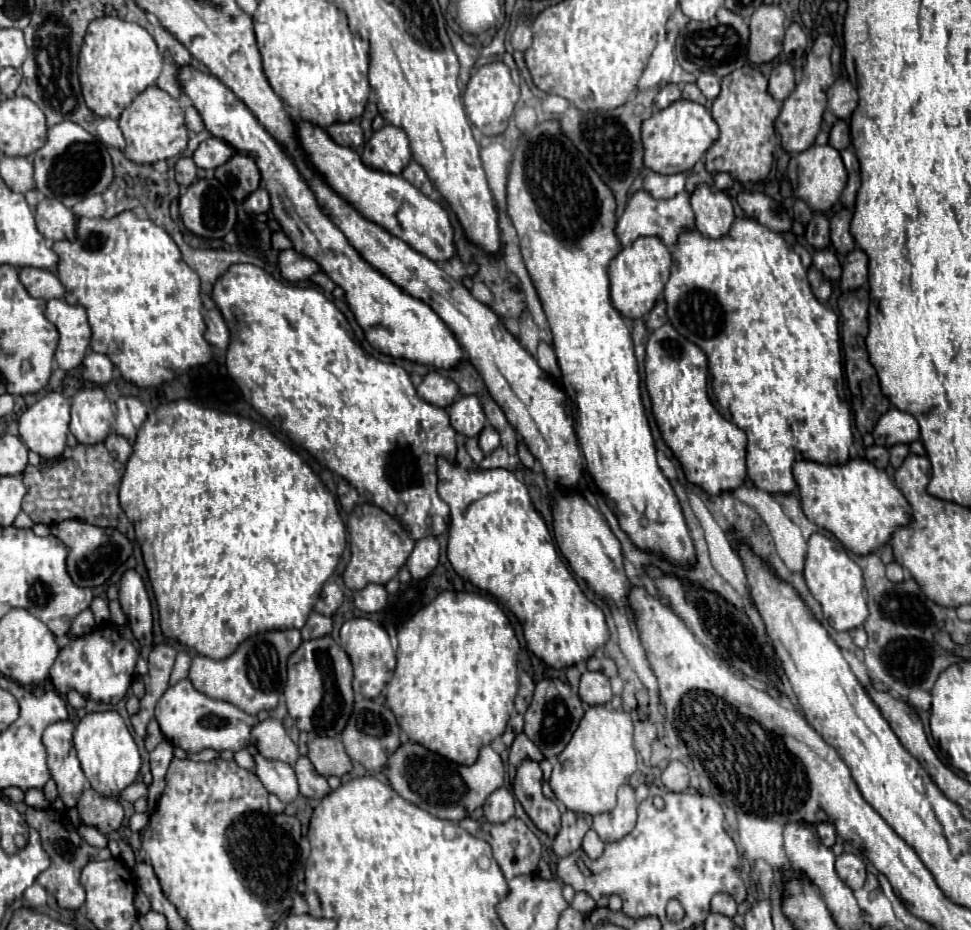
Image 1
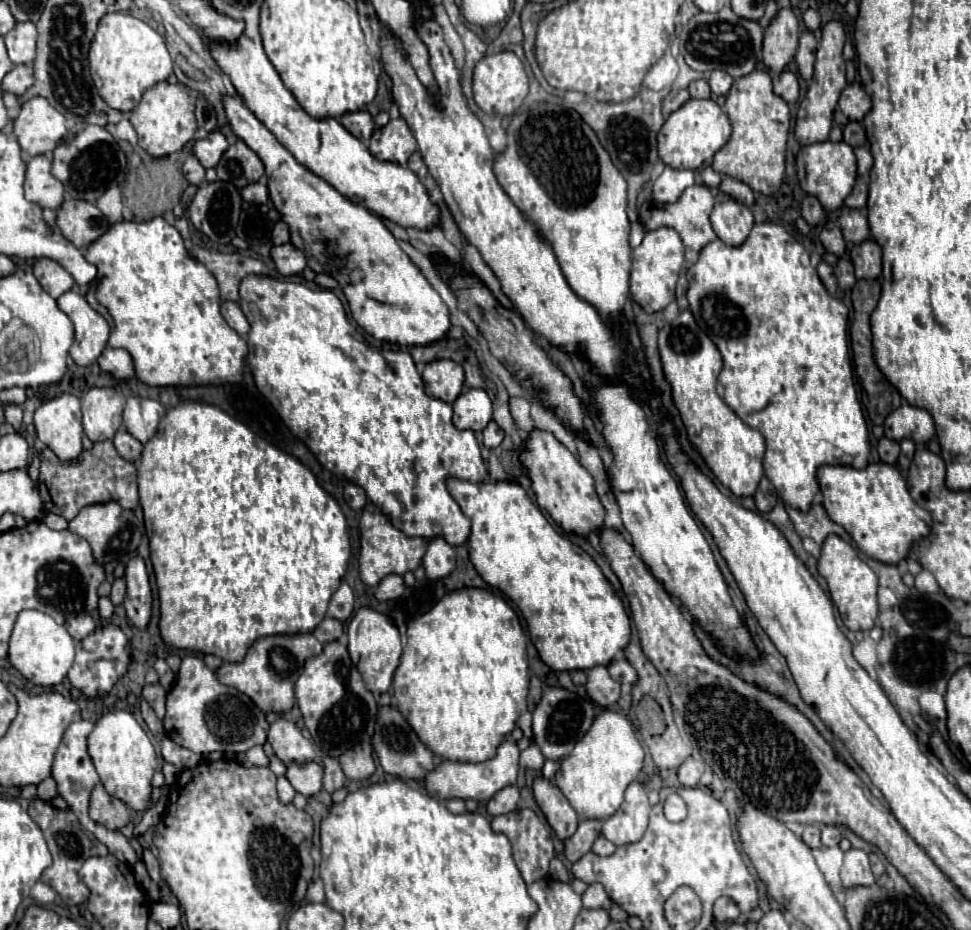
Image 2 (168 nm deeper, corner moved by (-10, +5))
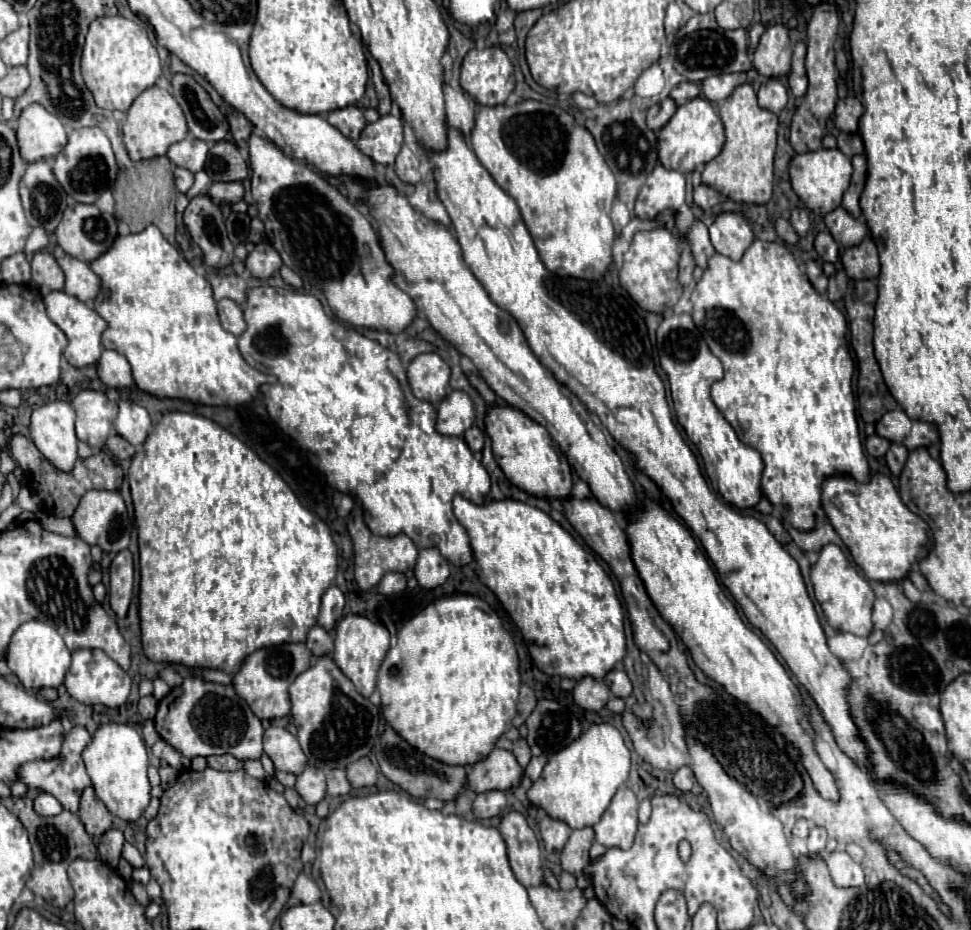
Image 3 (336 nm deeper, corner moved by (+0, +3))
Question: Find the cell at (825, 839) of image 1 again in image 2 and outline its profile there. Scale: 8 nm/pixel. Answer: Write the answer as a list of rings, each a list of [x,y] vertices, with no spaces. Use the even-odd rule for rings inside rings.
[[[822,826],[822,844],[824,846],[838,846],[842,840],[842,834],[836,826]]]

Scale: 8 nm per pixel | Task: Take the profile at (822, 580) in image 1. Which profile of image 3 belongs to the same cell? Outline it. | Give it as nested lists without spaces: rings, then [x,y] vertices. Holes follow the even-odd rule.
[[[828,544],[820,552],[820,560],[812,566],[812,586],[814,596],[822,606],[828,624],[842,632],[852,632],[856,636],[868,636],[872,632],[872,606],[874,592],[864,576],[848,562],[844,552],[836,544]]]

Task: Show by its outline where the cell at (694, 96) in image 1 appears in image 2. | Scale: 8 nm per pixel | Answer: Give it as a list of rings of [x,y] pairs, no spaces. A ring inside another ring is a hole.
[[[706,80],[690,82],[688,90],[690,90],[690,96],[692,96],[692,98],[710,98],[710,86],[708,86]]]

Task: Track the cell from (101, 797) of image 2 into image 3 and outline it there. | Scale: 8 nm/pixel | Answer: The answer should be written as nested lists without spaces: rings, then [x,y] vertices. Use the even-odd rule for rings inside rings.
[[[88,786],[88,788],[82,792],[78,816],[80,816],[84,828],[86,828],[86,832],[88,832],[90,836],[102,836],[102,834],[112,826],[112,814],[110,814],[108,808],[102,804],[102,800],[96,798],[92,786]]]

